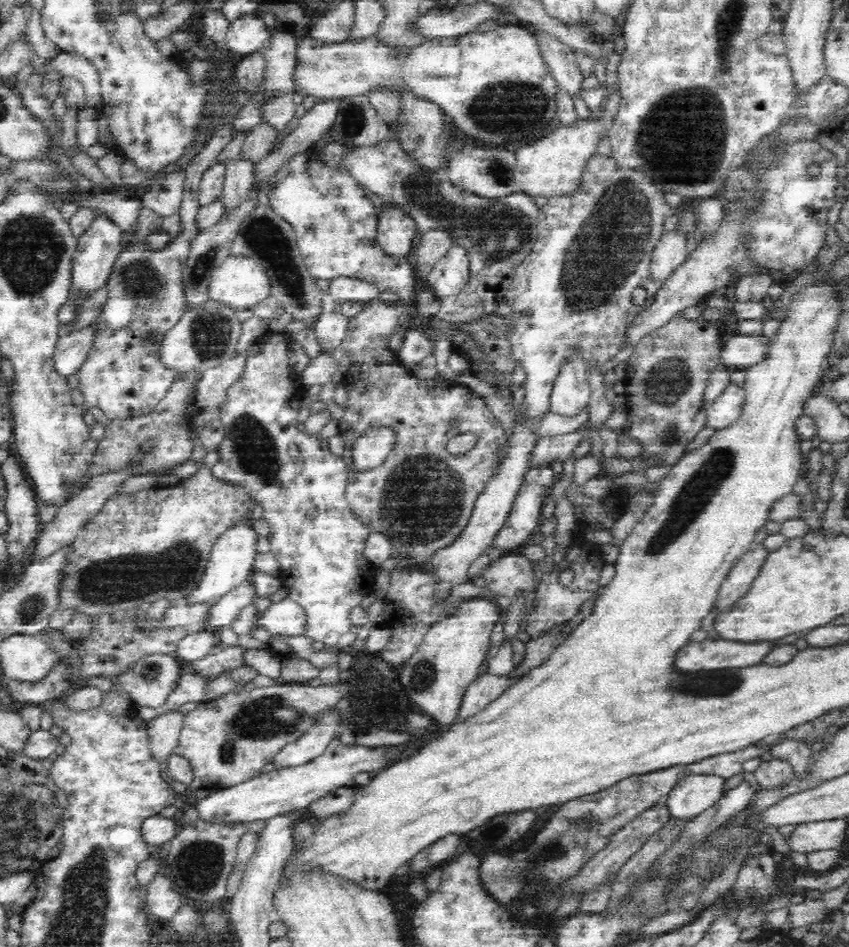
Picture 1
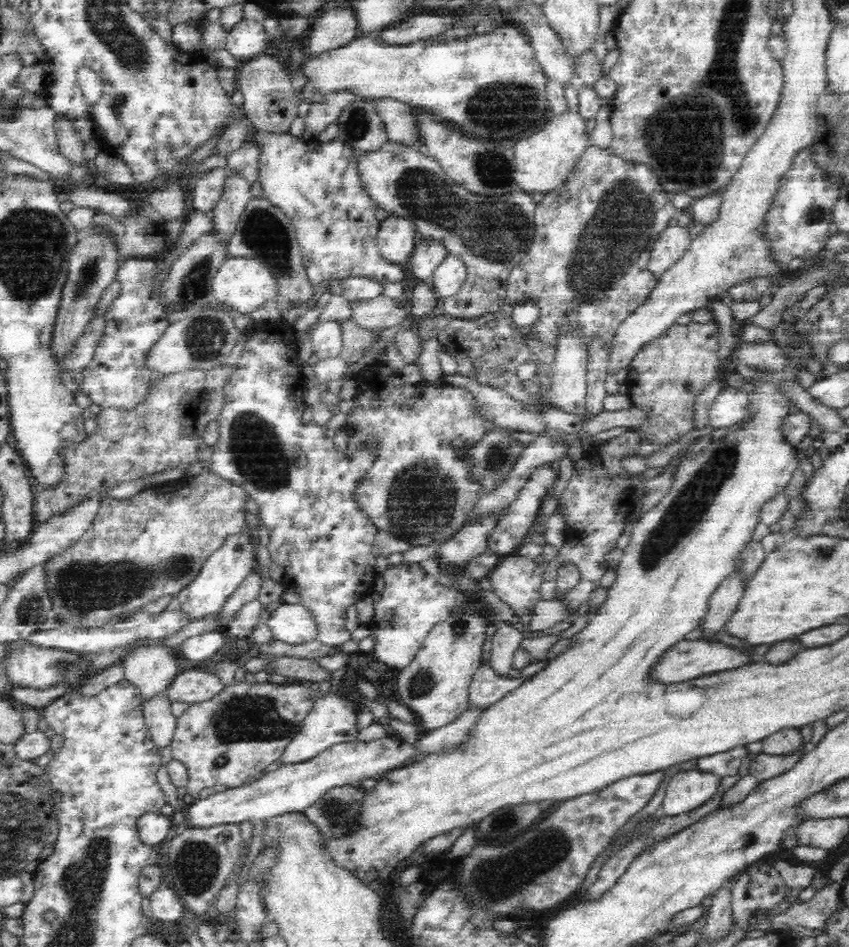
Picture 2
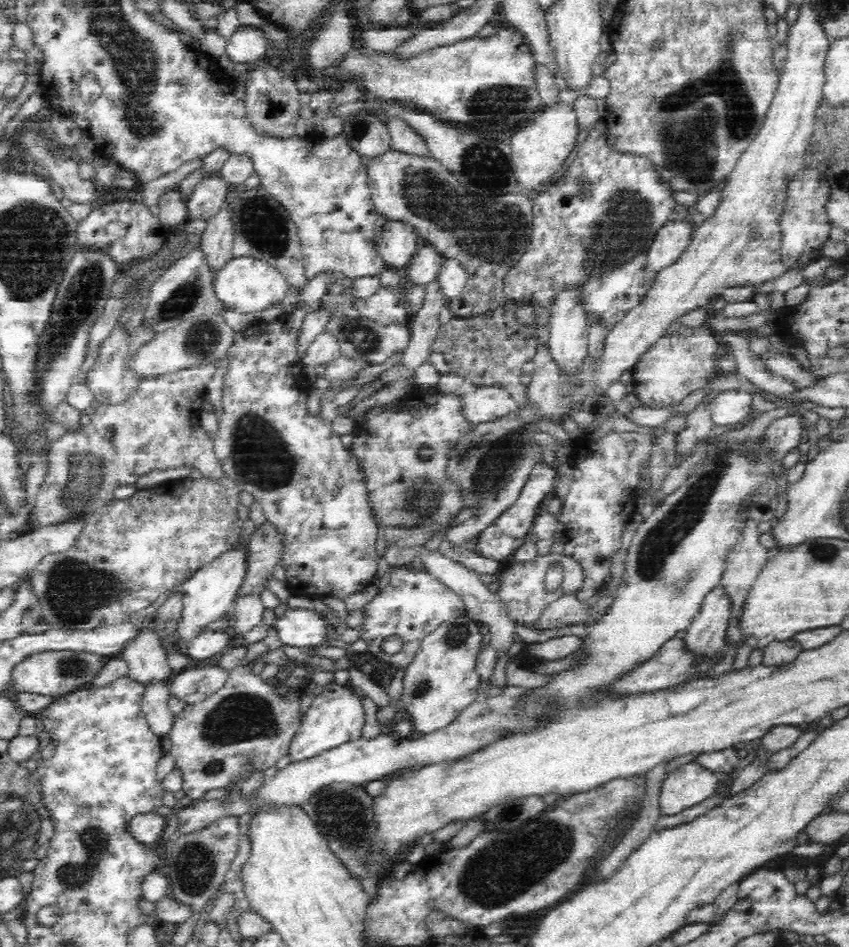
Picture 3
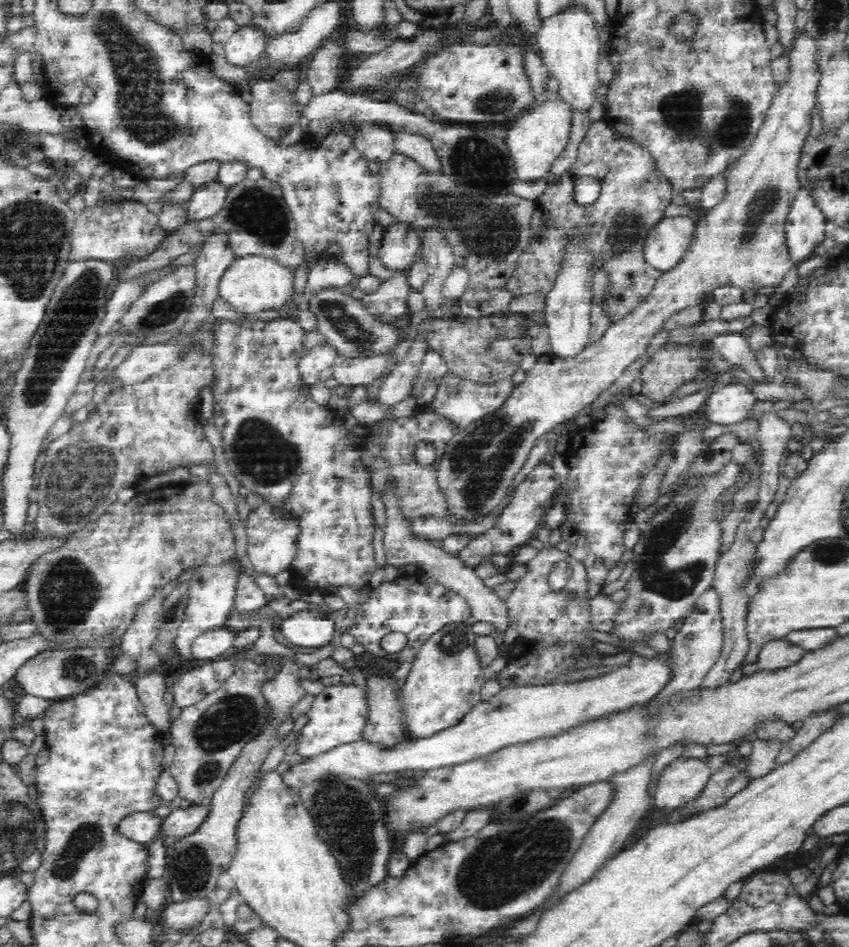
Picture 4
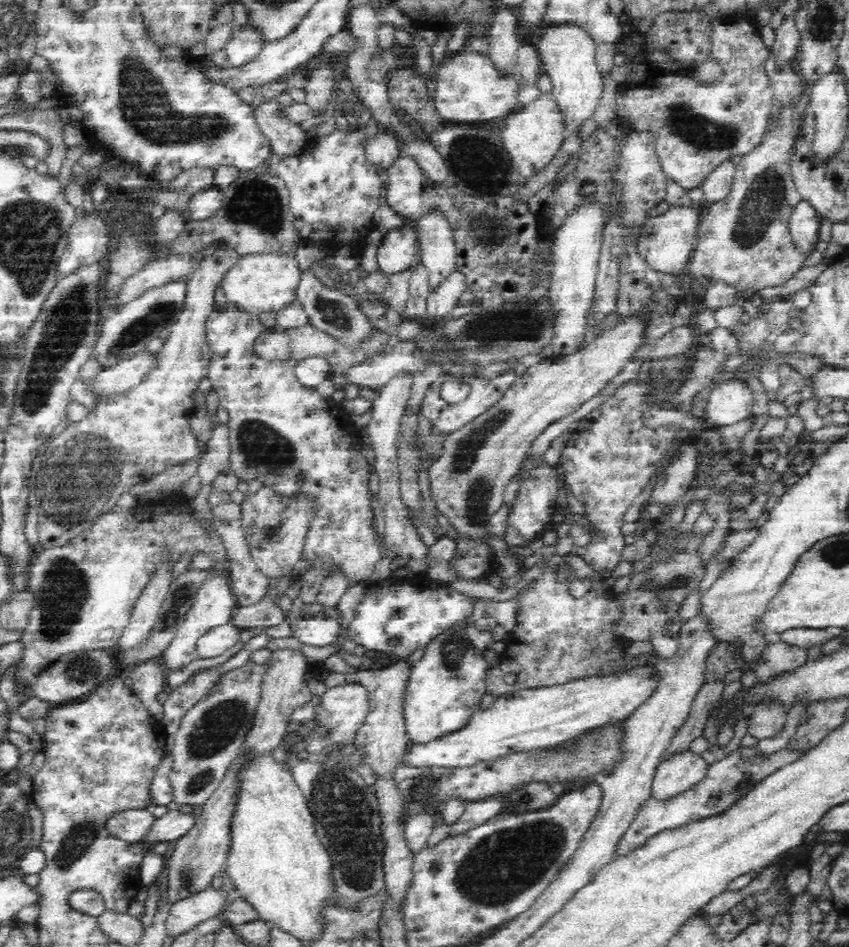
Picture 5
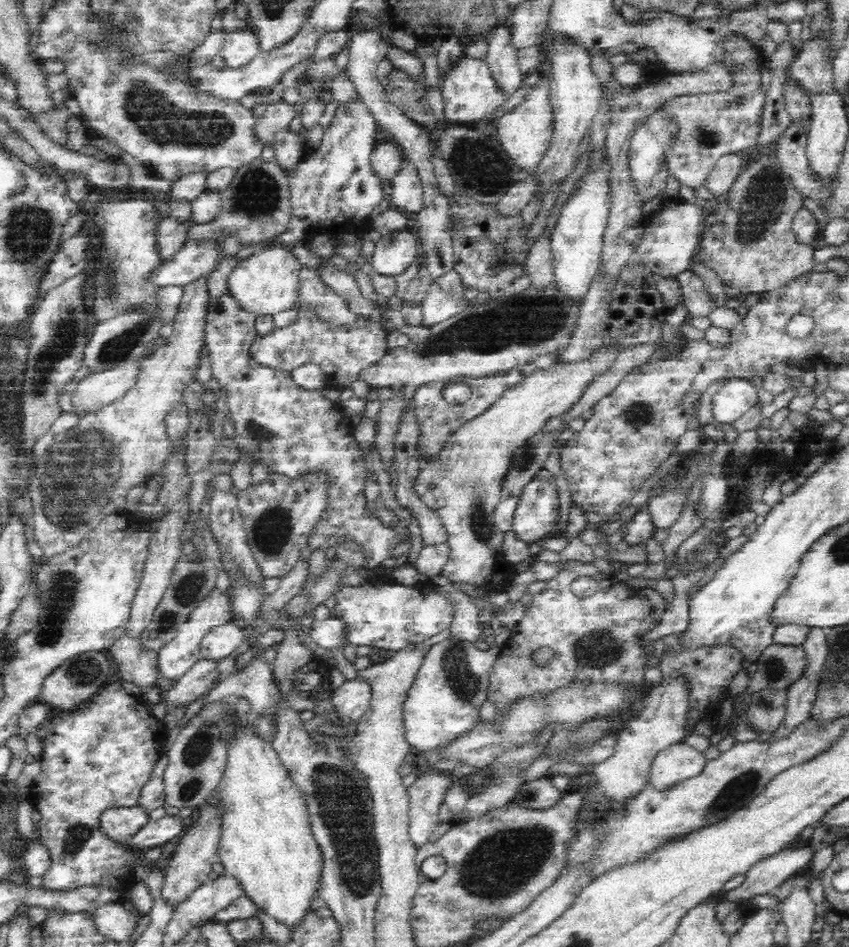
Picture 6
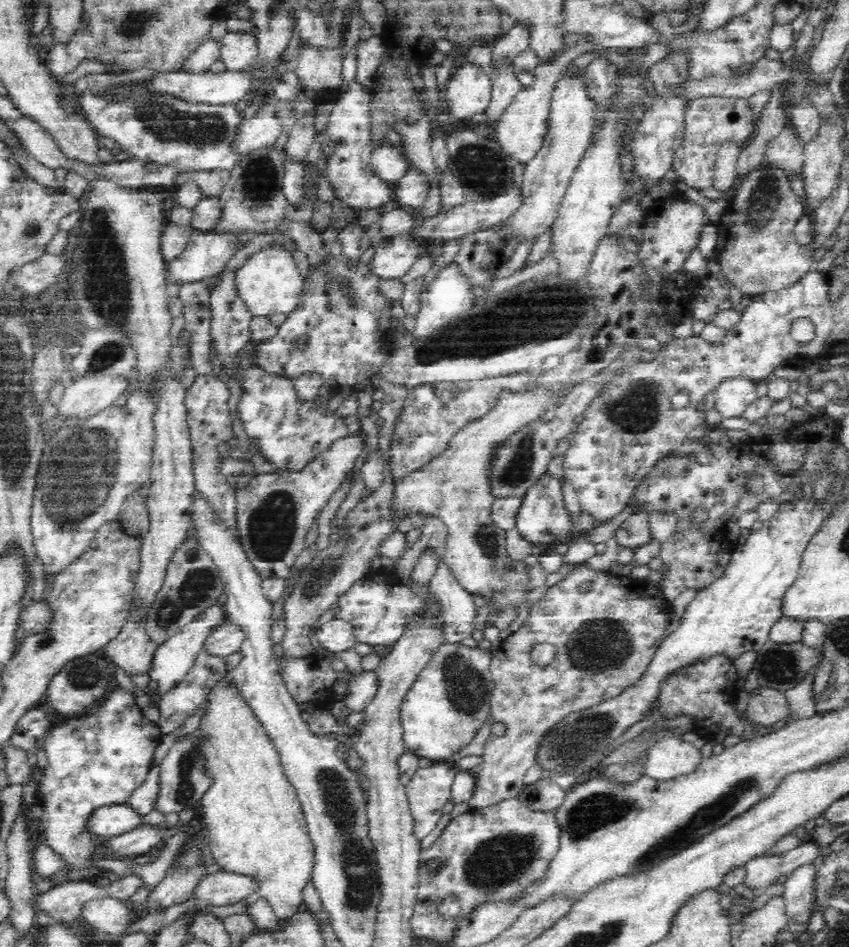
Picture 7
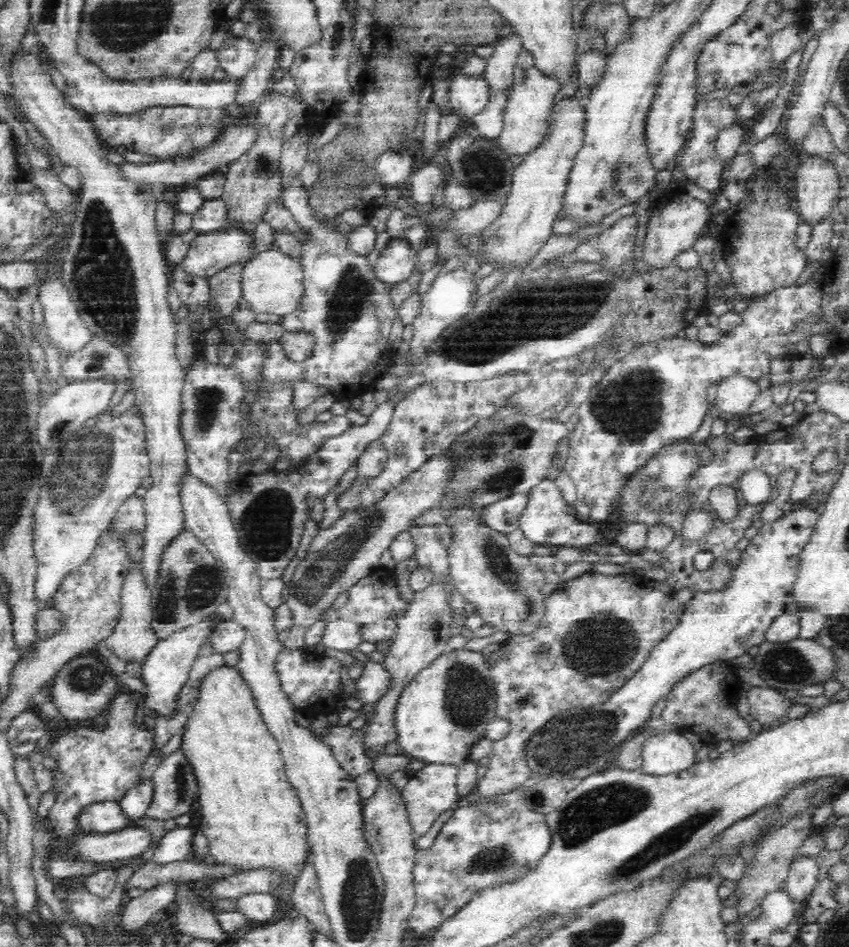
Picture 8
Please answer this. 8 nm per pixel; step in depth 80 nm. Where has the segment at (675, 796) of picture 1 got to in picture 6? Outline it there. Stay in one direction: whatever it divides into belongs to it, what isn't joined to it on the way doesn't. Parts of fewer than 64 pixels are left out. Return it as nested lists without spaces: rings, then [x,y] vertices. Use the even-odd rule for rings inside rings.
[[[675,741],[662,746],[650,762],[649,779],[658,788],[664,788],[676,780],[694,776],[704,766],[703,752],[685,741]]]

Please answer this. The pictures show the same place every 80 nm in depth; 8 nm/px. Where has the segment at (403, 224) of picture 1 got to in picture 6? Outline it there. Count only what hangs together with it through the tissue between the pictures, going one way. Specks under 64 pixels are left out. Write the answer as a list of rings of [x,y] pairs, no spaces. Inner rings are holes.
[[[413,228],[395,232],[377,243],[371,258],[372,267],[378,274],[395,277],[419,260],[419,247]]]

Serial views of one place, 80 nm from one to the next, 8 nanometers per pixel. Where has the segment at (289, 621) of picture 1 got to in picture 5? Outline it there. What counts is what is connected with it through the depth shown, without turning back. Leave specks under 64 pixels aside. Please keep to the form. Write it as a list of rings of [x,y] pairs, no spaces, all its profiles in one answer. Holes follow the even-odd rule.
[[[310,616],[307,619],[298,618],[294,636],[303,643],[312,646],[330,646],[334,644],[340,632],[341,623],[327,616]]]

